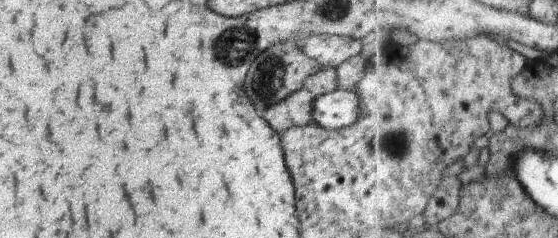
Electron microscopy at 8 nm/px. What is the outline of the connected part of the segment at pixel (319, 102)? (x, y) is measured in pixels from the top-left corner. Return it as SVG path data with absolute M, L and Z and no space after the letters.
M339 88L318 96L312 104L313 122L327 130L352 125L359 111L359 97L353 91Z

